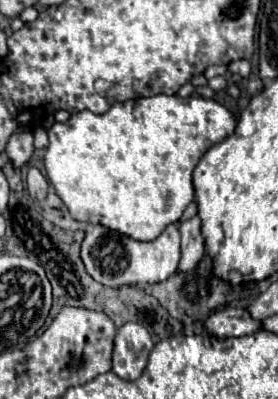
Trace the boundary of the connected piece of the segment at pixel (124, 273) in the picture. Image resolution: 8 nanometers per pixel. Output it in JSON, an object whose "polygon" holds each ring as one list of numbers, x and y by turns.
{"polygon":[[169,224,163,234,151,242,137,242,129,236,123,236,119,232,113,232,105,226,91,226,85,234,85,240,81,244,81,258,85,262,87,272,101,282,103,286,123,286,123,284,153,284,163,282,179,268,179,226]]}

